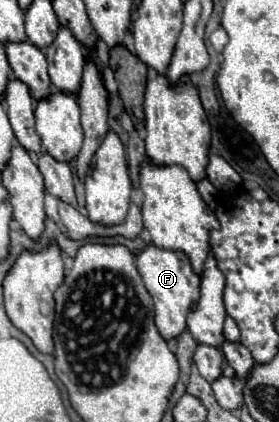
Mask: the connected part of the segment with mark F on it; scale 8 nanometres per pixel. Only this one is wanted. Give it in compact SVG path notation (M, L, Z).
M147 244L141 254L137 254L137 270L145 282L147 292L153 298L155 306L155 326L159 334L169 340L173 336L179 336L187 324L187 312L197 302L199 296L199 274L193 272L189 256L181 250L163 250L155 244Z

